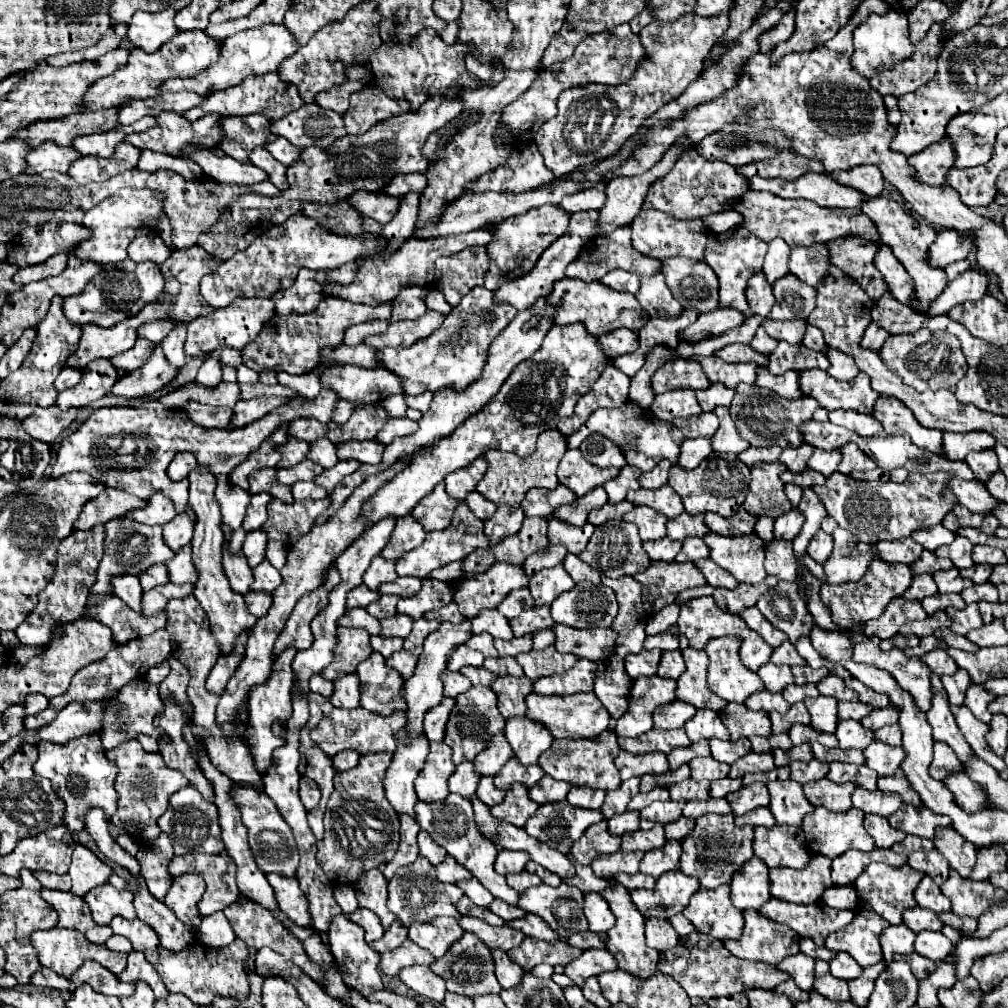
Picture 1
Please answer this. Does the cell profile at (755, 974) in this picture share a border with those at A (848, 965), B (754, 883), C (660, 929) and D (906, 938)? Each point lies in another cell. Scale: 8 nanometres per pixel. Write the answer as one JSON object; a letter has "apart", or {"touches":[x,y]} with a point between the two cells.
{"A":"apart","B":"apart","C":{"touches":[670,948]},"D":"apart"}

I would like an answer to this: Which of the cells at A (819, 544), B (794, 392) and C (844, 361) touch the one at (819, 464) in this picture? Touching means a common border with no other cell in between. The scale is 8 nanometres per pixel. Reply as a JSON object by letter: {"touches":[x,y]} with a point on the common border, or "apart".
{"A":"apart","B":"apart","C":"apart"}

